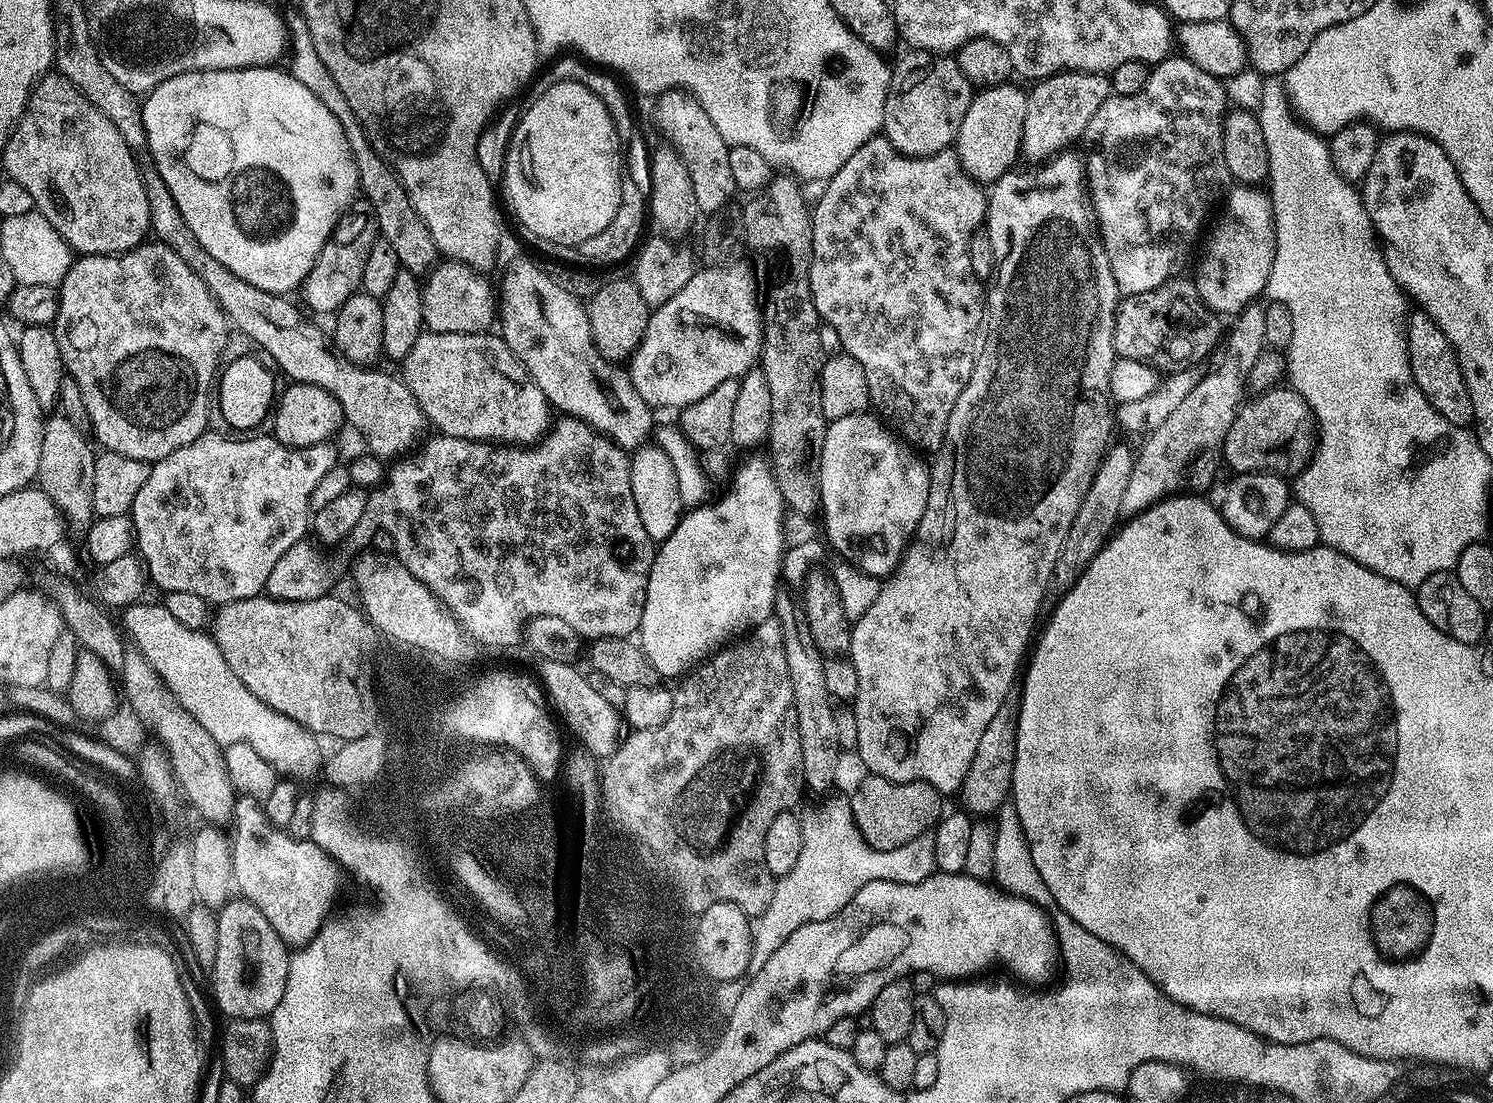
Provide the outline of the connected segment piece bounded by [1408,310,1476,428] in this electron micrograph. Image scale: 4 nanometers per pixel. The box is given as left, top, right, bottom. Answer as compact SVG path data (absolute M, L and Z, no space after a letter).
M1424 310L1413 311L1408 317L1408 357L1410 370L1414 374L1414 382L1422 394L1426 394L1426 402L1446 418L1446 422L1454 422L1454 426L1468 428L1475 421L1474 402L1470 402L1470 390L1466 390L1466 382L1462 378L1460 363L1456 351L1436 325L1434 318Z

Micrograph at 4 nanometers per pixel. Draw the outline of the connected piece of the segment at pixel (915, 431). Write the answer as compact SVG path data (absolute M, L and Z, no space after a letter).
M882 134L871 136L848 161L838 174L834 174L823 185L824 193L820 201L815 201L812 214L812 257L810 258L810 294L818 310L821 321L834 330L838 330L841 349L855 358L858 366L866 370L866 382L870 390L870 404L878 413L879 419L901 440L921 453L939 453L944 444L944 431L950 422L954 402L958 394L970 382L974 370L978 337L982 332L984 313L986 311L986 292L981 281L976 279L970 266L970 242L977 232L981 231L988 215L988 198L985 189L972 180L970 174L956 157L955 151L939 152L933 156L903 156L896 147Z

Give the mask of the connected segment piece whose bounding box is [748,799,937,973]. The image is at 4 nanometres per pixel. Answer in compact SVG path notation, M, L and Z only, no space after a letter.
M847 799L834 800L817 812L805 815L803 821L802 854L798 854L798 863L790 874L777 879L770 906L766 906L766 910L755 917L752 924L749 973L762 970L762 966L766 966L766 958L770 958L770 954L774 954L774 950L778 950L778 946L782 946L782 942L798 930L798 926L839 916L854 894L866 886L866 882L885 880L917 884L937 871L931 834L920 836L914 842L906 842L906 846L898 846L898 850L874 850L862 838Z

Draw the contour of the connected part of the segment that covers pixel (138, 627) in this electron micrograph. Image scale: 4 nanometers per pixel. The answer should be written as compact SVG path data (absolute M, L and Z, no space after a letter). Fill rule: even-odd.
M144 603L129 604L123 609L122 628L127 639L136 643L133 644L135 651L153 664L169 691L198 724L220 728L220 732L216 732L216 736L220 736L217 745L249 743L277 770L287 769L288 762L299 760L308 748L314 747L317 739L313 733L286 718L286 714L278 714L278 710L266 706L266 702L254 698L254 694L242 686L238 674L226 666L226 658L222 658L222 650L218 650L211 635L182 626L182 622L176 621L163 603ZM208 700L212 700L212 716L208 716Z

